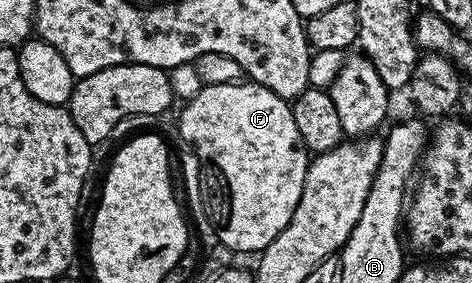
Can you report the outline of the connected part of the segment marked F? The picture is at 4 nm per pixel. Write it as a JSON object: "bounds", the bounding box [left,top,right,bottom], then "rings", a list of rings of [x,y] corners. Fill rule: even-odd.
{"bounds":[180,80,310,255],"rings":[[[241,80],[239,82],[231,82],[230,84],[214,84],[213,86],[201,85],[198,96],[194,96],[190,101],[183,103],[184,111],[180,114],[180,134],[189,142],[191,149],[195,151],[201,159],[209,158],[214,165],[220,169],[220,174],[224,177],[224,182],[228,185],[228,198],[232,203],[228,206],[228,219],[224,222],[224,227],[219,227],[219,245],[230,248],[237,255],[252,254],[263,252],[271,242],[278,236],[278,232],[282,232],[282,228],[286,228],[286,224],[290,224],[290,216],[294,216],[294,208],[298,208],[298,200],[302,196],[302,188],[306,180],[306,172],[308,171],[308,163],[310,161],[309,151],[300,145],[300,137],[298,136],[298,124],[294,124],[294,116],[289,99],[278,96],[270,88],[266,88],[262,84],[251,80]]]}

